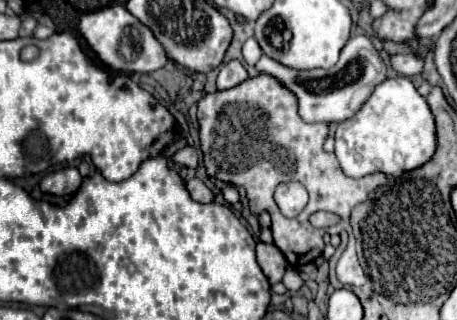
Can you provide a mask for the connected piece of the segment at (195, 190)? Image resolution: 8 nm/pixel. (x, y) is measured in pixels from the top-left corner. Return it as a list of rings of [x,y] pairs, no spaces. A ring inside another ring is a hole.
[[[196,177],[186,183],[186,188],[190,191],[190,197],[198,203],[212,203],[214,201],[214,193]]]

